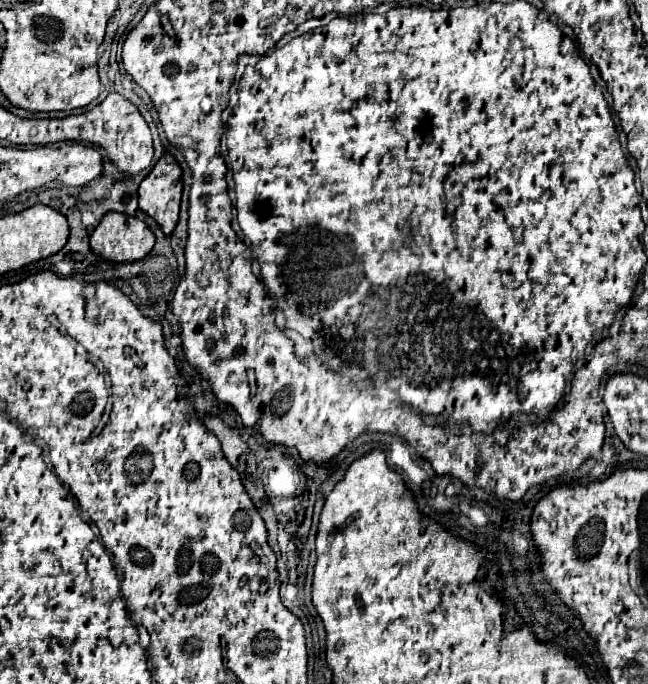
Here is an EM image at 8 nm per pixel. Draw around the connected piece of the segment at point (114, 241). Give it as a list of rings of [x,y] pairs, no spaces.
[[[108,212],[90,236],[92,250],[112,262],[142,260],[154,242],[154,232],[142,220],[122,212]]]

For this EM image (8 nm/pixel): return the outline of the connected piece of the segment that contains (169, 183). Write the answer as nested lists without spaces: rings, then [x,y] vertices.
[[[164,152],[152,172],[142,180],[138,196],[140,208],[170,236],[176,228],[182,200],[182,168],[170,152]]]

